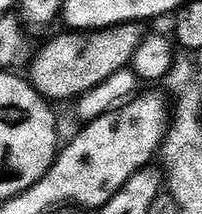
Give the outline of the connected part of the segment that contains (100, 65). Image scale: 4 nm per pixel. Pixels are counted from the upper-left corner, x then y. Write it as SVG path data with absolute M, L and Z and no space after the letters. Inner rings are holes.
M140 23L117 24L114 28L65 30L62 36L49 40L33 56L27 79L40 96L50 102L76 101L113 74L128 69L143 35Z

